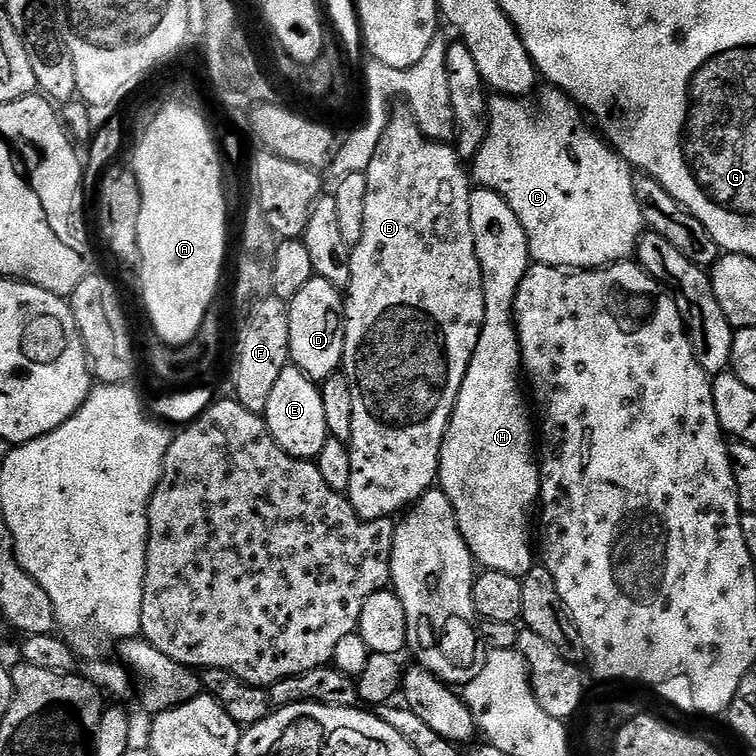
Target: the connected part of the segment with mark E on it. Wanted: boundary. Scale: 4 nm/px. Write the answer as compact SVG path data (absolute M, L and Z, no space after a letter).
M289 366L282 370L278 383L274 385L274 394L270 394L270 402L266 402L266 410L262 413L265 424L268 425L270 434L286 454L290 454L296 460L315 461L319 457L322 446L330 438L326 426L326 406L322 406L321 385L312 380L304 371L295 366Z

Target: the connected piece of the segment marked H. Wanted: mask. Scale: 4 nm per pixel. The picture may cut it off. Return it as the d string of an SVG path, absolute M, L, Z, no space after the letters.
M473 187L470 224L474 226L476 253L482 270L486 318L444 435L444 445L440 451L438 484L450 498L460 533L466 546L472 551L473 561L481 569L489 572L501 572L523 578L534 566L533 524L534 509L540 499L540 466L538 452L534 447L534 420L533 417L532 420L528 417L528 408L524 405L523 394L520 393L522 361L520 337L516 335L514 313L518 286L522 286L522 278L526 278L533 259L526 230L522 230L518 214L510 210L502 194L489 188Z

